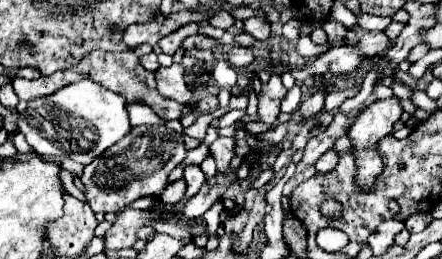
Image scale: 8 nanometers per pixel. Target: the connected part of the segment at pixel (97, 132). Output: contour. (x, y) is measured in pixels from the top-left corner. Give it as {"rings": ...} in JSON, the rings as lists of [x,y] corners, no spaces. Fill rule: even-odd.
{"rings":[[[79,80],[51,96],[35,98],[27,104],[27,110],[19,114],[19,130],[27,142],[39,154],[69,156],[75,162],[87,166],[103,154],[109,146],[117,144],[131,132],[127,102],[121,94],[105,90],[93,80]]]}

